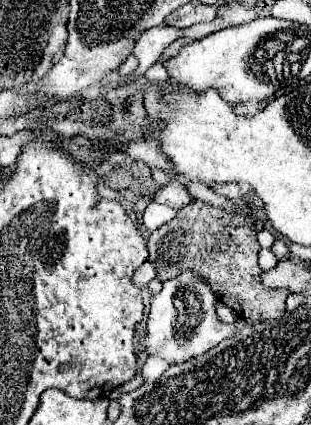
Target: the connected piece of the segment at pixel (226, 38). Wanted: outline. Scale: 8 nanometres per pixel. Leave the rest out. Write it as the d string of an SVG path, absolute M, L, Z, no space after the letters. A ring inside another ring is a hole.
M257 17L251 23L211 33L199 43L183 47L179 55L165 62L165 66L171 71L171 81L183 83L195 91L219 87L223 91L223 97L233 105L241 101L263 101L279 91L283 83L267 83L267 79L259 79L259 75L255 75L255 47L259 47L263 39L271 39L271 35L279 35L279 31L295 31L295 19Z

